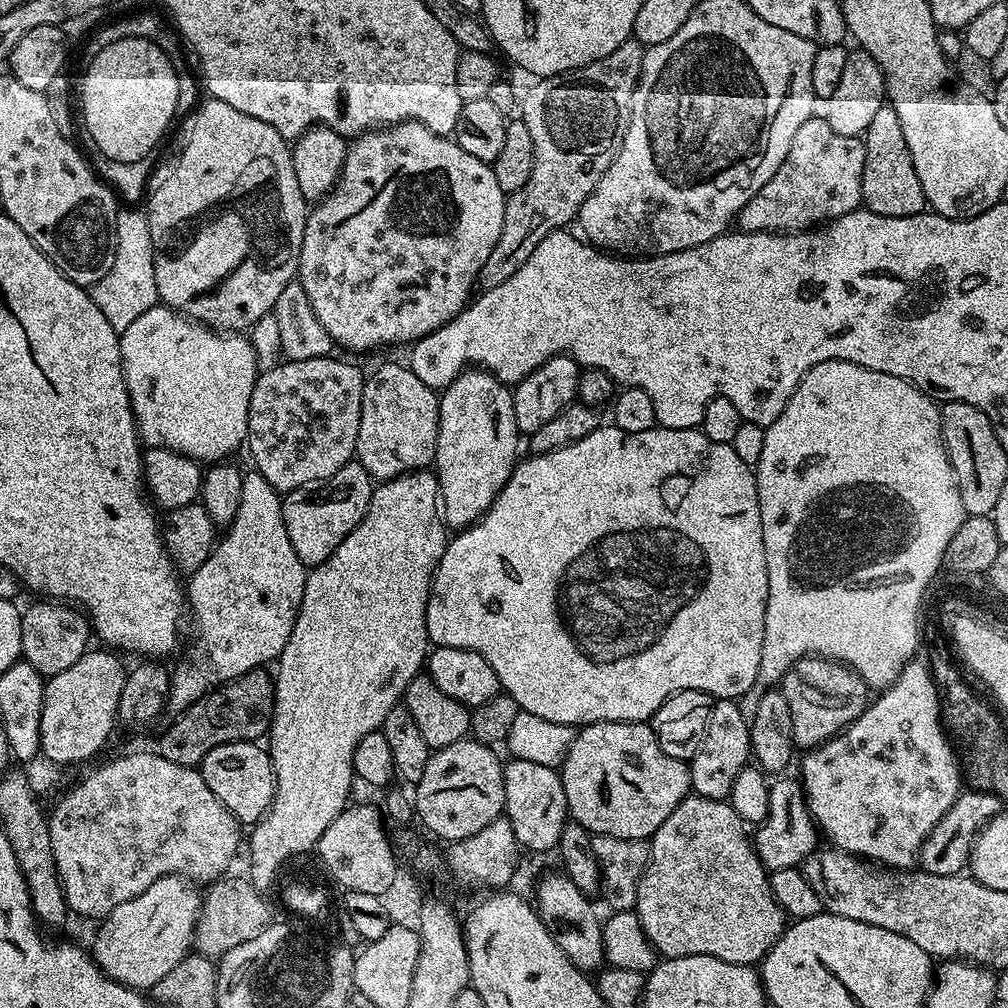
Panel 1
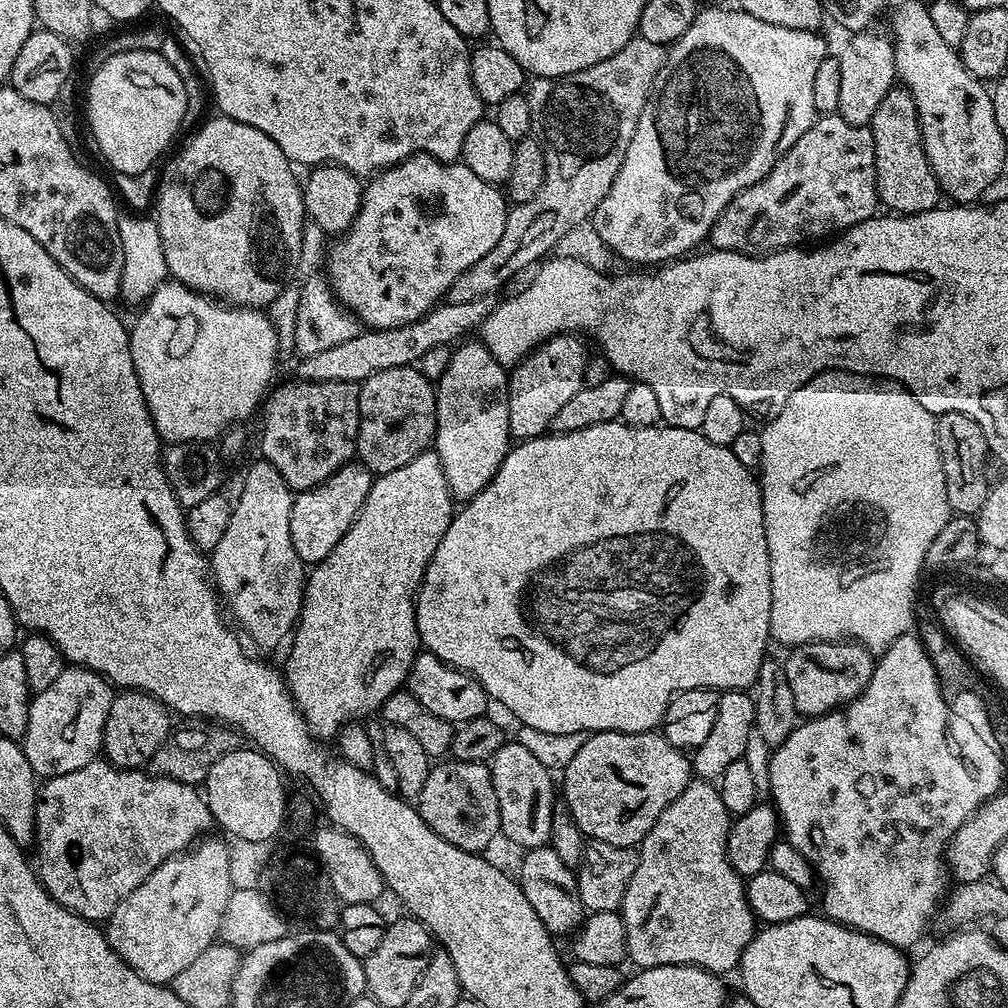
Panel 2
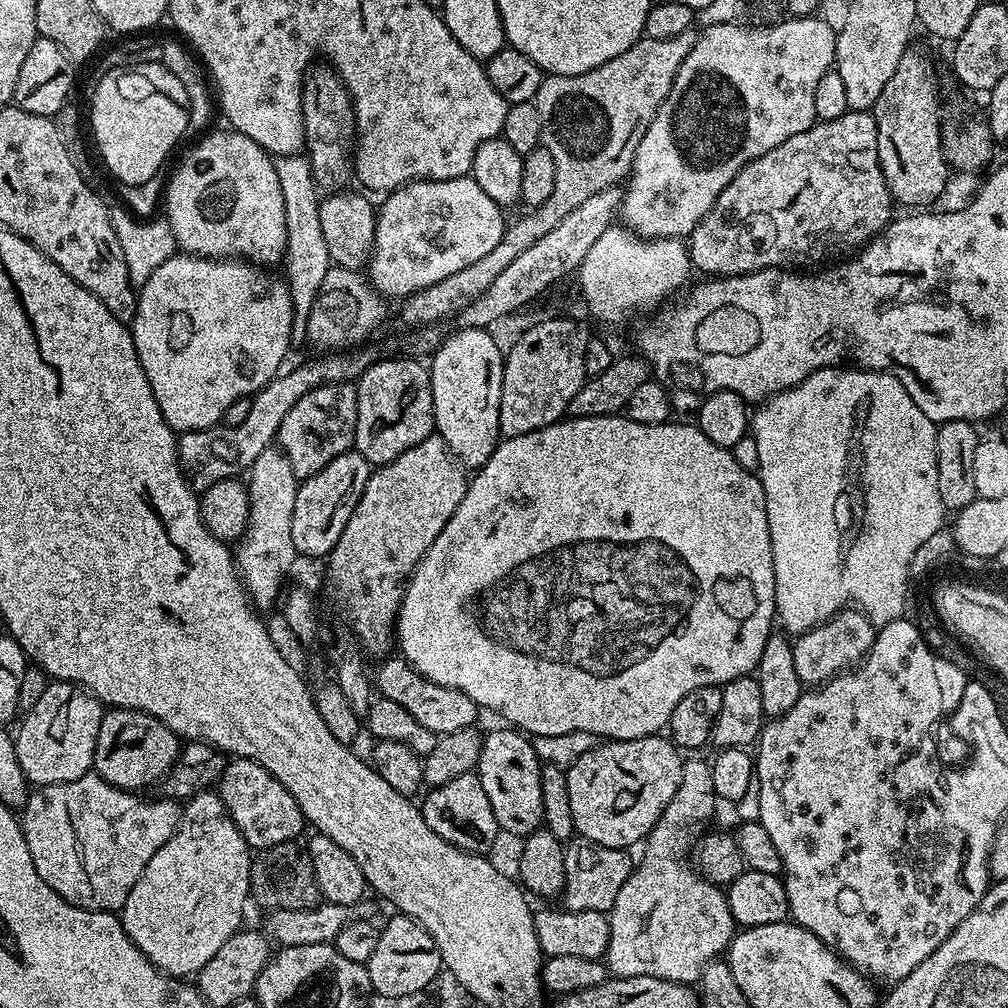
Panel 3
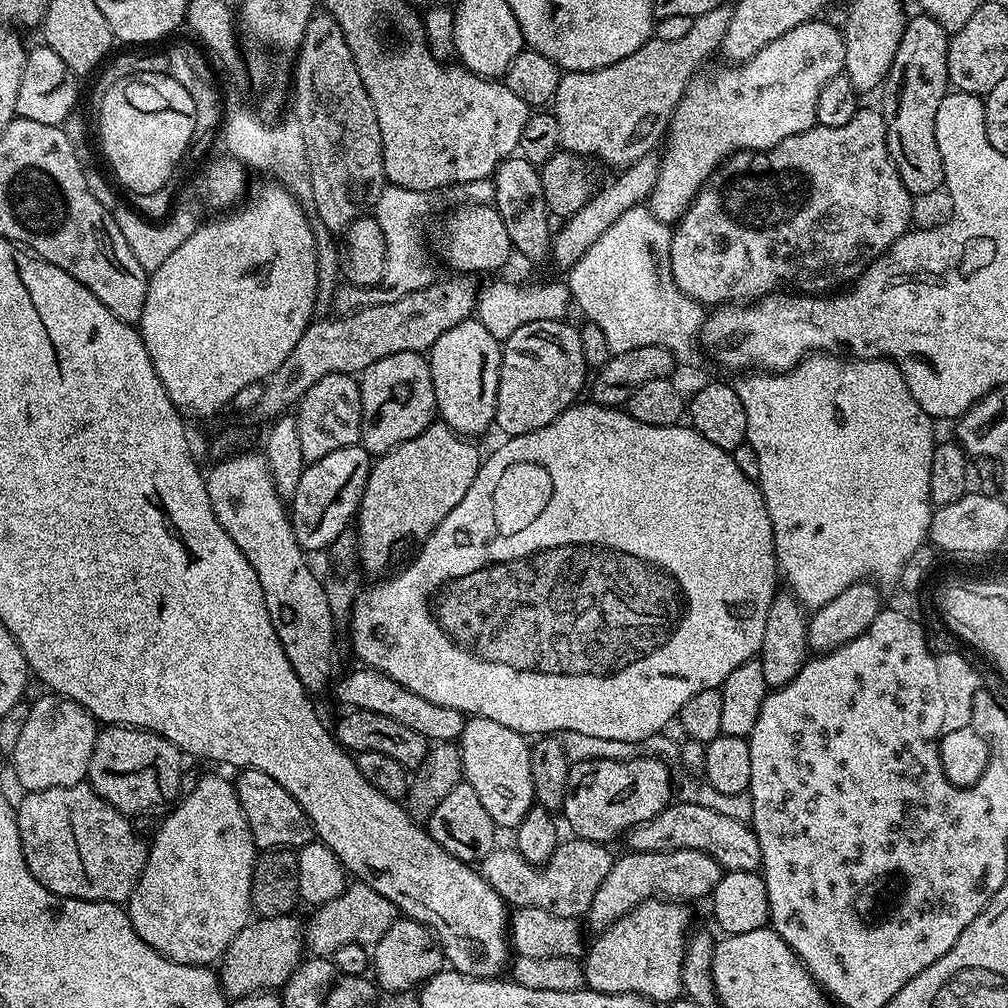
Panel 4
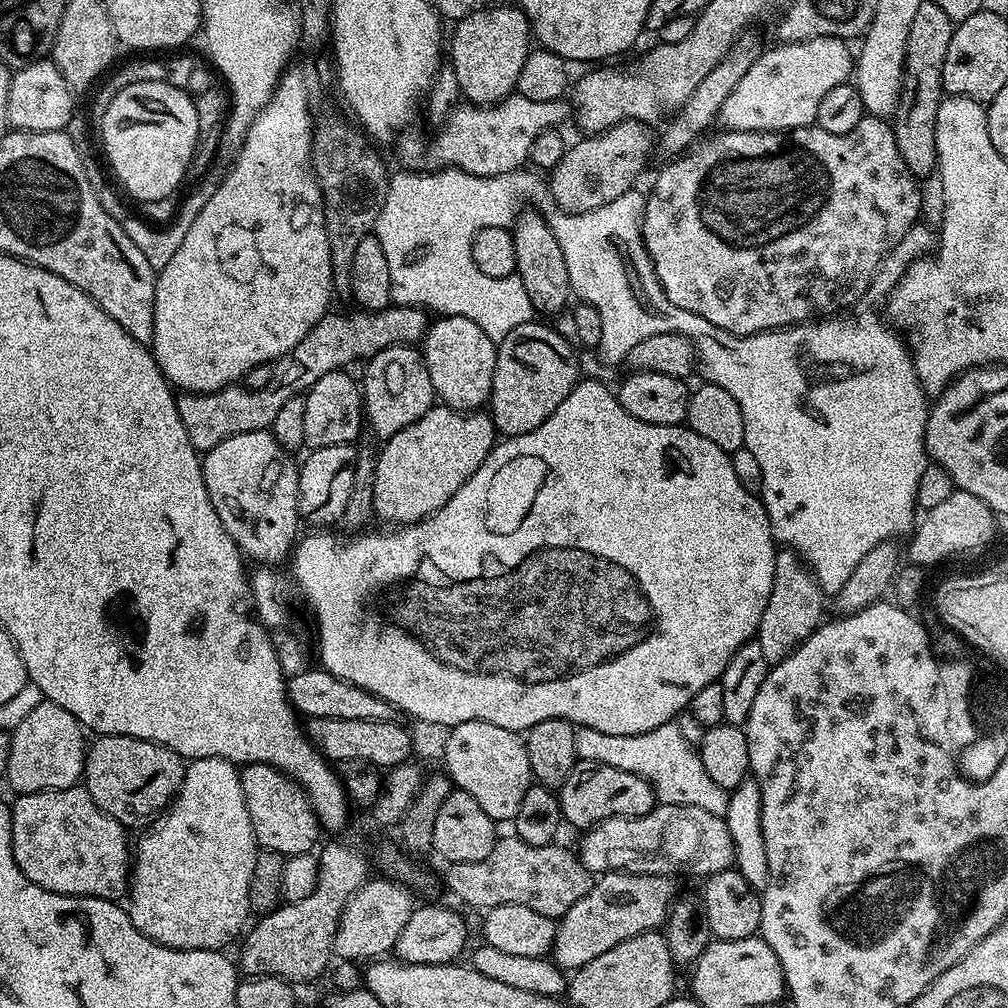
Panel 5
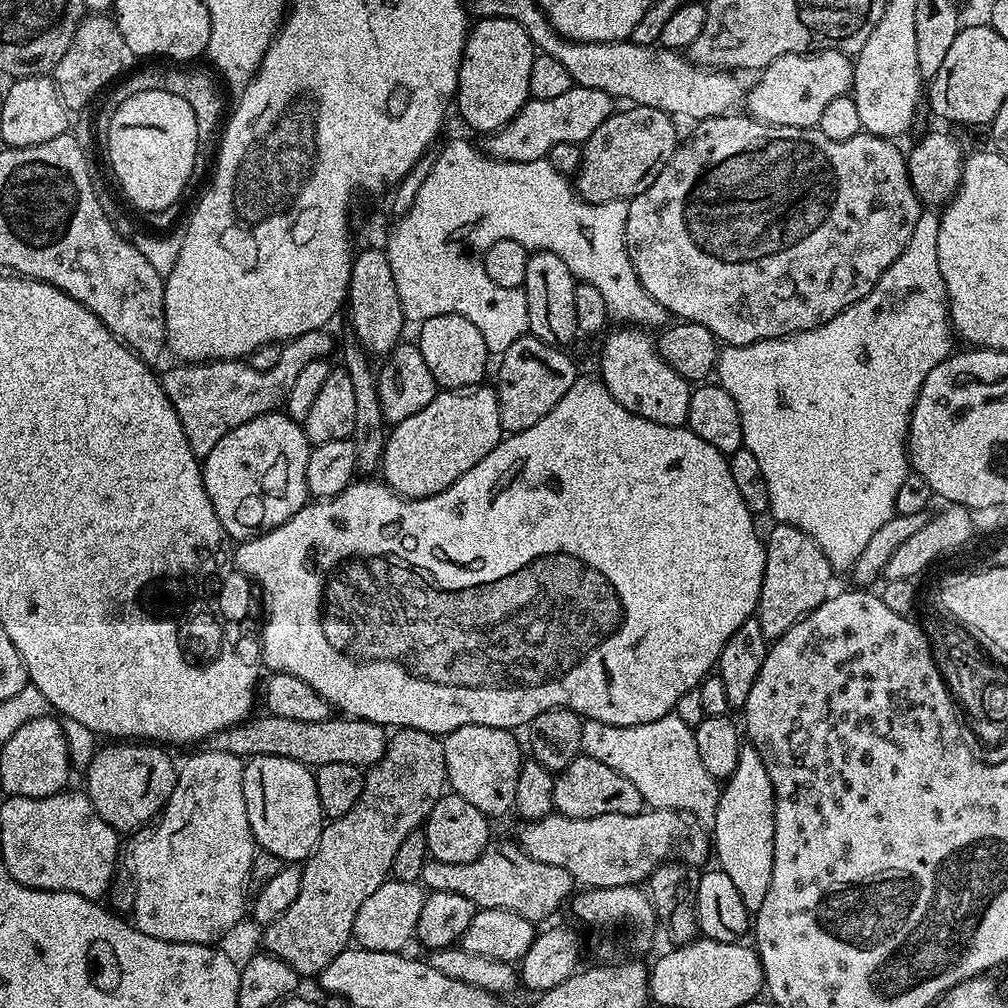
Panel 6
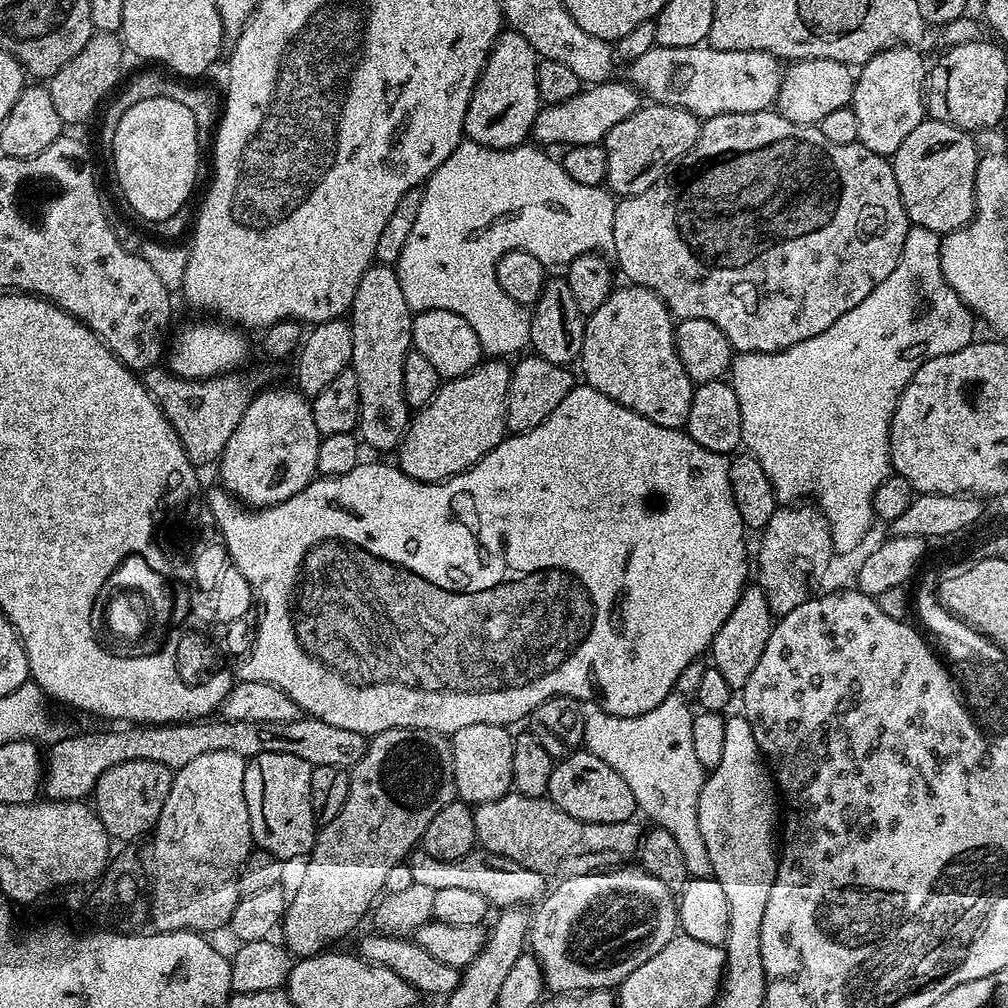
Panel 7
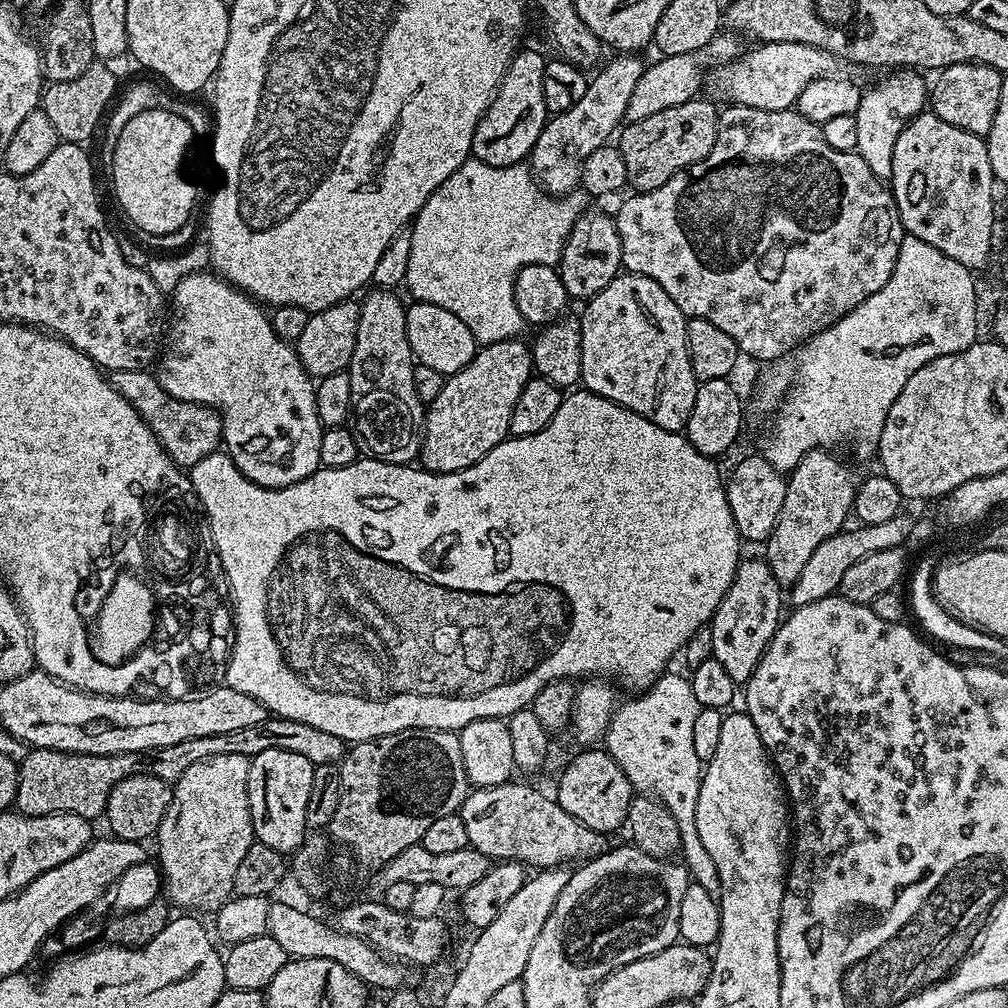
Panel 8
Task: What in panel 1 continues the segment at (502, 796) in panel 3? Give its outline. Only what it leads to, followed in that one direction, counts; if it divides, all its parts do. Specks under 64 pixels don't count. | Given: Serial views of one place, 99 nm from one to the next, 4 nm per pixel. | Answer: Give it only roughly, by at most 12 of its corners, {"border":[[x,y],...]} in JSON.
{"border":[[504,764],[503,815],[521,849],[551,853],[570,816],[559,771]]}

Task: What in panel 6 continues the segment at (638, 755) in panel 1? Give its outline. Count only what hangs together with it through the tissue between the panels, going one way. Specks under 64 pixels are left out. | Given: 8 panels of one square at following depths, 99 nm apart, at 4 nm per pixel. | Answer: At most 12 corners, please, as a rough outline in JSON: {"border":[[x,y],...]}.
{"border":[[583,754],[556,776],[555,811],[570,818],[646,808],[618,770]]}

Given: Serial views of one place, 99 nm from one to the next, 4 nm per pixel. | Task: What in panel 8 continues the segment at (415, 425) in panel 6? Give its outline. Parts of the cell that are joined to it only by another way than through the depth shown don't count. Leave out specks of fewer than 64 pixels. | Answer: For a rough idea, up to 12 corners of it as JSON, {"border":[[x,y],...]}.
{"border":[[517,338],[483,345],[426,405],[418,460],[466,470],[509,439],[534,376]]}

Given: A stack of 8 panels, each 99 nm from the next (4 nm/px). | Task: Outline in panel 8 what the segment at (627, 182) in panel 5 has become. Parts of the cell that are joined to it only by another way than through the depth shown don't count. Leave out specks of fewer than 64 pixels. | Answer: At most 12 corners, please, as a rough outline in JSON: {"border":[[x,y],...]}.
{"border":[[687,100],[623,125],[628,184],[649,192],[714,150],[720,112]]}

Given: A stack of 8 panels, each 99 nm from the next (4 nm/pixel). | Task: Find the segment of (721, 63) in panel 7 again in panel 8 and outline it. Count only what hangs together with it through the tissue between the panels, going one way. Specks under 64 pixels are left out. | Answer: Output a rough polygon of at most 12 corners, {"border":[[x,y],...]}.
{"border":[[760,42],[713,67],[722,99],[789,110],[837,57],[802,42]]}

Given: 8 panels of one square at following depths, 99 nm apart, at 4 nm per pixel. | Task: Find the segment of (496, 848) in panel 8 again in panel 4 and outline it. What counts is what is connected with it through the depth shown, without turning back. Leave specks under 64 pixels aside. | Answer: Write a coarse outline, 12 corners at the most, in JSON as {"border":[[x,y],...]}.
{"border":[[669,803],[626,836],[633,852],[702,850],[730,872],[761,871],[748,824]]}

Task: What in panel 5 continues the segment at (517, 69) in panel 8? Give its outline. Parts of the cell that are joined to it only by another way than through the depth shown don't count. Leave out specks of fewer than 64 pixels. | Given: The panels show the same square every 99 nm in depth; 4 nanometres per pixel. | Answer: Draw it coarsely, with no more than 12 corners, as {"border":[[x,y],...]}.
{"border":[[519,7],[455,21],[450,62],[461,97],[513,95],[530,51]]}

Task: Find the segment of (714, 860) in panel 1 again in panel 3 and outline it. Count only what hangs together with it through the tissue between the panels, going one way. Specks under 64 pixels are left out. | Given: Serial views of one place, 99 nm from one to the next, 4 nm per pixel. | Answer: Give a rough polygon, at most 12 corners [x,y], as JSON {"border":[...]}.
{"border":[[682,782],[607,913],[606,967],[692,986],[738,925],[690,863],[716,804]]}

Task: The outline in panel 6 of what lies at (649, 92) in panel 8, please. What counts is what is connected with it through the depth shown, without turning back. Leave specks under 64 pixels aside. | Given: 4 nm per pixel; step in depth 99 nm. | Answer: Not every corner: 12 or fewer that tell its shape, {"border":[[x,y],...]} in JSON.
{"border":[[574,86],[529,99],[482,144],[493,160],[534,162],[583,145],[614,111]]}

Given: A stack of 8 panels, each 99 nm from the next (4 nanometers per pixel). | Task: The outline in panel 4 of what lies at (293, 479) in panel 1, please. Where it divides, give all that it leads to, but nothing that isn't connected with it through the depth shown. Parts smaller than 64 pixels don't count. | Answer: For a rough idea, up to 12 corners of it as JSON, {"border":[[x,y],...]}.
{"border":[[323,376],[294,415],[305,462],[359,444],[359,379]]}

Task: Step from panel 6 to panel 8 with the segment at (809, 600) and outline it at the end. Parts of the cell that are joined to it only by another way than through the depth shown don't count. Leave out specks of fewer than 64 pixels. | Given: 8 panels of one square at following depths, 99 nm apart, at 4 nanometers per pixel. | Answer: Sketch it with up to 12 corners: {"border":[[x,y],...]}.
{"border":[[812,448],[766,542],[781,586],[849,523],[857,481]]}

